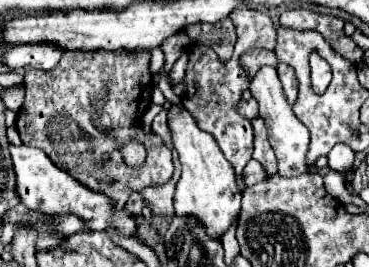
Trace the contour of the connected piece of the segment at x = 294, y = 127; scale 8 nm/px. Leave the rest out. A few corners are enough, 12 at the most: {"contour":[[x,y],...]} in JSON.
{"contour":[[272,66],[249,90],[259,102],[279,176],[307,172],[309,130],[293,114]]}

